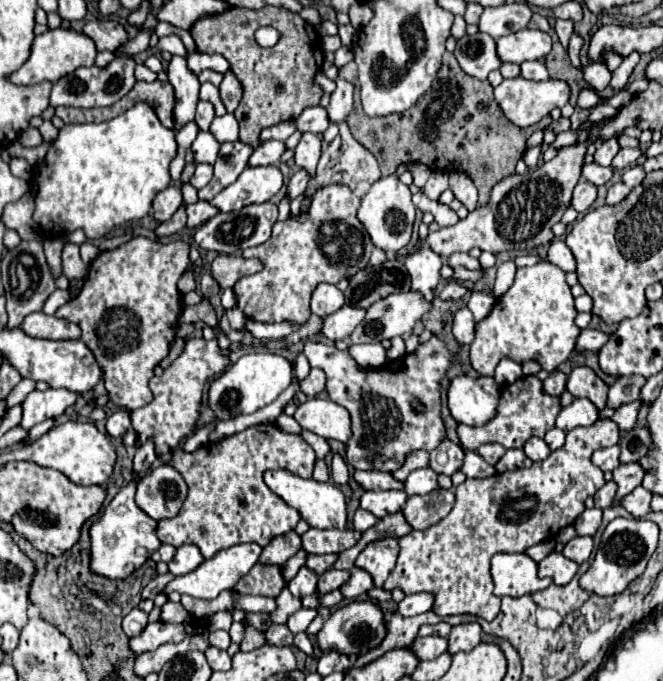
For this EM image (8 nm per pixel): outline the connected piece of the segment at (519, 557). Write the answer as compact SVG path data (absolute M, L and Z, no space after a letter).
M494 554L490 572L496 596L534 594L552 584L552 580L538 576L538 564L526 554Z

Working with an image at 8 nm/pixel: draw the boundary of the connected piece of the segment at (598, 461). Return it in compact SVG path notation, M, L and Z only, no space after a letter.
M608 446L608 448L600 448L600 450L596 450L594 454L592 454L592 462L598 466L598 468L602 468L604 472L612 472L614 468L618 468L620 466L620 448L618 446Z

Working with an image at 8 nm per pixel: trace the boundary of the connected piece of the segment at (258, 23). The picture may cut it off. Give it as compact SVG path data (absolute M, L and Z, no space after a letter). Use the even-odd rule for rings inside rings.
M264 6L260 10L228 8L222 14L204 16L192 28L196 48L206 54L222 54L244 88L244 98L234 116L240 124L240 142L258 146L258 134L266 126L296 118L304 108L320 102L322 88L312 84L314 74L322 66L322 46L316 30L298 14ZM262 26L272 26L280 32L280 40L272 48L262 48L254 40L254 32Z

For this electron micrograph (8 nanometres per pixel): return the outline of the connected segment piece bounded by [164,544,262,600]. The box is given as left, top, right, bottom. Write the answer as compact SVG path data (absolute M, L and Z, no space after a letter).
M236 544L236 546L230 546L226 550L220 550L216 552L210 560L204 560L194 572L190 574L184 574L184 576L176 576L168 586L166 586L166 594L170 592L180 592L180 594L188 594L188 596L194 596L194 598L216 598L222 590L230 590L236 586L236 582L246 576L250 572L250 568L258 562L260 558L260 552L262 548L258 544Z

